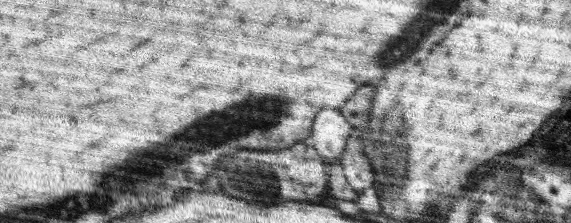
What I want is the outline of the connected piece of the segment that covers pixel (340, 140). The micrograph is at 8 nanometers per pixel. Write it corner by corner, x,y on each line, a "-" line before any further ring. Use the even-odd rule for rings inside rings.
330,107
322,109
320,118
315,119
316,130
312,130
311,133
311,146
331,165
334,160
341,160
350,132
350,124
339,109

